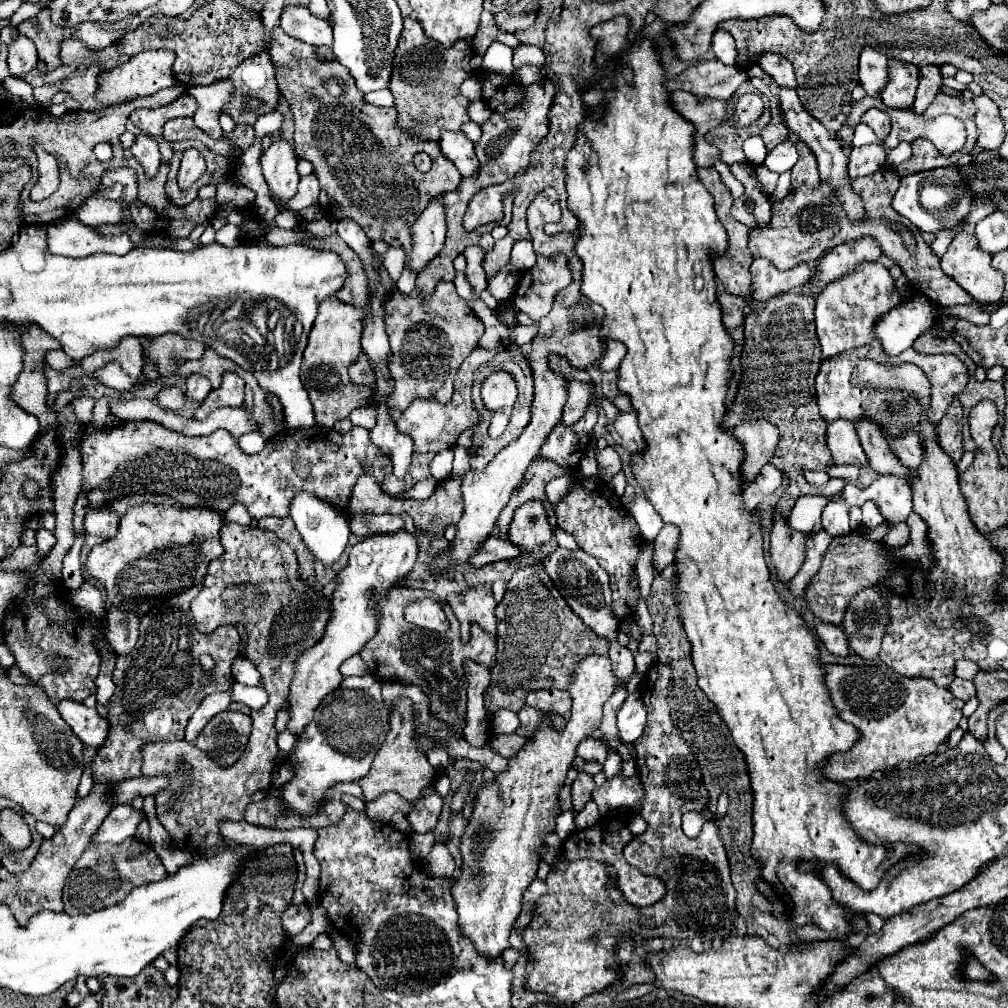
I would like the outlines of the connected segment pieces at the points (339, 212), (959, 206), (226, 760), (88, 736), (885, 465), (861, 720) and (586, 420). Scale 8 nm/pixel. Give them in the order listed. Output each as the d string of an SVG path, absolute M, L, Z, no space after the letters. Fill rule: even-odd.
M276 28L272 34L270 44L270 56L276 66L276 80L280 86L282 96L290 104L290 110L294 114L296 130L294 130L294 144L296 144L296 156L306 158L314 164L314 174L320 180L320 206L330 212L336 220L340 218L352 218L362 226L366 236L370 240L384 240L388 246L402 248L404 252L410 252L412 240L410 240L410 228L416 222L418 214L421 214L428 204L428 200L436 194L454 191L462 180L462 176L446 156L442 156L438 142L426 142L426 140L410 140L396 128L396 112L392 108L374 106L364 100L364 94L358 92L358 86L354 84L354 78L350 72L346 72L346 66L338 64L336 60L322 60L314 46L304 44L302 40L294 40L282 32L282 28ZM336 78L344 94L340 98L332 98L324 90L324 80ZM416 146L422 146L422 152L428 152L432 158L432 170L430 172L418 172L412 164L412 156L416 152Z
M938 168L938 170L916 172L912 176L902 178L900 188L894 194L892 208L898 214L906 216L916 228L934 234L944 226L956 226L968 214L970 202L972 202L972 192L966 190L960 174L950 168Z
M224 710L216 714L198 734L196 746L218 766L232 766L246 748L250 736L250 716Z
M60 700L58 712L84 746L98 748L104 744L108 736L108 720L102 718L96 708L86 708L84 704L74 704L72 700Z
M856 420L854 428L858 432L860 444L868 456L872 470L876 470L878 474L896 474L896 476L902 476L908 482L912 482L910 472L892 454L890 446L886 442L884 428L880 424L874 424L874 420Z
M824 664L822 668L826 670L824 684L838 716L860 732L858 744L850 752L834 752L824 764L824 776L834 782L870 778L872 772L896 766L900 760L912 762L936 752L962 716L964 702L928 678L900 676L886 664Z
M590 404L586 414L572 426L556 424L546 438L540 456L560 466L576 466L590 442L590 432L598 420L598 406Z

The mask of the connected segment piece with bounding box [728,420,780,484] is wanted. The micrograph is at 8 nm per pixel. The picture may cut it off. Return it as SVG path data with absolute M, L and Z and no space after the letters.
M754 420L744 422L732 430L728 430L744 450L744 462L740 468L742 484L750 484L760 468L770 462L774 448L778 444L778 428L768 420Z

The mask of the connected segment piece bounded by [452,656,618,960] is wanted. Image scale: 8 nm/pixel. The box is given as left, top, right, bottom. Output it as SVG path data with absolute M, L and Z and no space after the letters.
M586 656L584 660L580 660L568 684L568 692L572 696L572 712L570 712L566 726L562 730L554 730L552 716L556 714L544 712L542 720L538 722L538 728L532 732L526 744L512 758L508 758L508 770L496 774L496 778L490 784L478 786L474 812L460 838L462 868L460 868L460 876L452 884L452 896L454 896L456 910L458 910L458 924L462 928L462 936L466 936L474 944L480 956L494 960L506 948L510 948L508 938L522 910L522 904L520 904L522 894L530 886L530 882L536 878L540 848L544 846L544 836L554 832L556 816L562 814L560 804L558 804L558 794L564 786L566 772L572 766L572 760L576 758L576 746L592 730L598 728L602 720L602 708L606 700L614 694L616 684L618 680L614 680L614 672L612 672L608 656Z

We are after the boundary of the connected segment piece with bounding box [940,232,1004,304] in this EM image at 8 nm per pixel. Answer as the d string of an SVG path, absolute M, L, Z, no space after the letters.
M958 232L954 236L952 244L948 246L948 252L942 256L940 262L942 262L944 274L948 274L950 278L954 278L976 302L990 304L990 302L998 302L1002 298L1004 276L1002 276L1002 272L998 272L996 268L990 266L990 254L982 252L978 248L978 242L976 242L974 234L970 234L970 232Z

